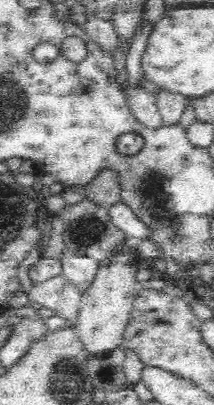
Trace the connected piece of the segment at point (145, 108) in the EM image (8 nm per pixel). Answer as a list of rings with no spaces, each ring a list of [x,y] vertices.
[[[127,82],[123,88],[125,88],[128,107],[139,124],[149,130],[159,130],[164,122],[156,105],[156,95],[146,92],[141,87],[134,88]]]

